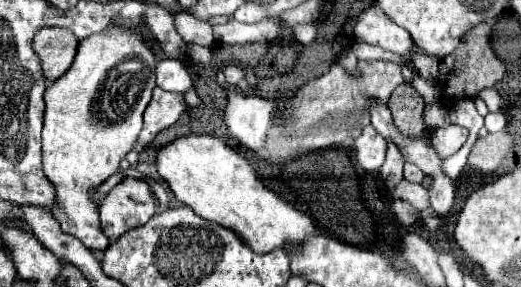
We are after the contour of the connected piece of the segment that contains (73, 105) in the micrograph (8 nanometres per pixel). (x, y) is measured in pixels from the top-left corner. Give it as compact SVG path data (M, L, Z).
M111 26L109 30L101 32L101 34L93 34L85 40L79 42L79 48L77 48L77 56L71 64L71 68L61 76L57 78L47 90L45 90L45 104L47 104L47 110L45 110L45 126L43 126L43 172L45 176L49 178L49 182L55 186L55 206L51 208L51 214L55 216L55 220L61 224L61 230L79 238L89 250L107 250L109 246L109 240L107 236L103 234L101 230L101 224L99 224L99 210L97 210L97 204L93 200L93 192L111 176L119 170L119 164L121 160L125 160L125 156L135 148L135 142L137 142L137 136L141 132L141 126L143 126L143 110L147 108L149 100L151 100L151 92L155 88L155 54L149 50L149 46L143 42L143 38L139 34L133 34L133 30L127 30L127 28L119 28L119 26Z

